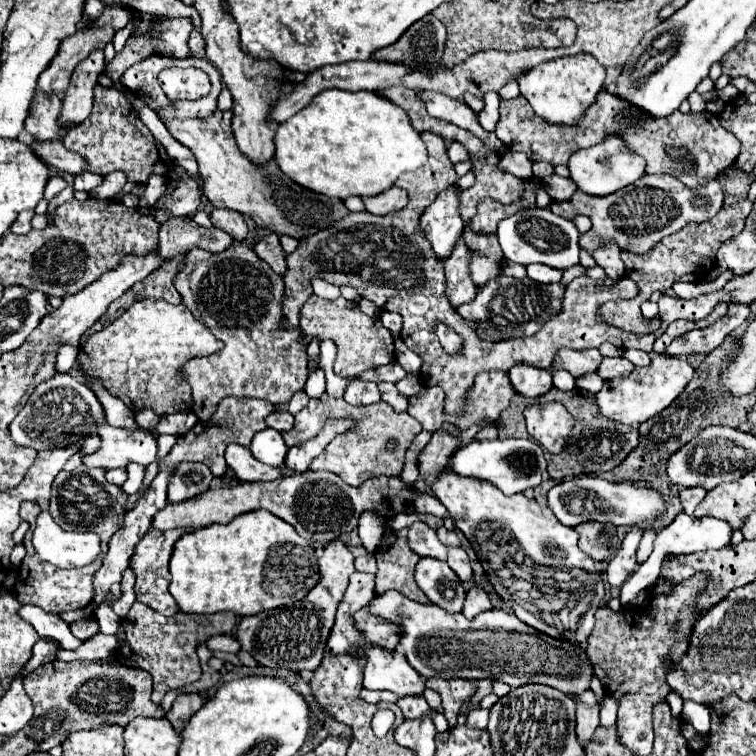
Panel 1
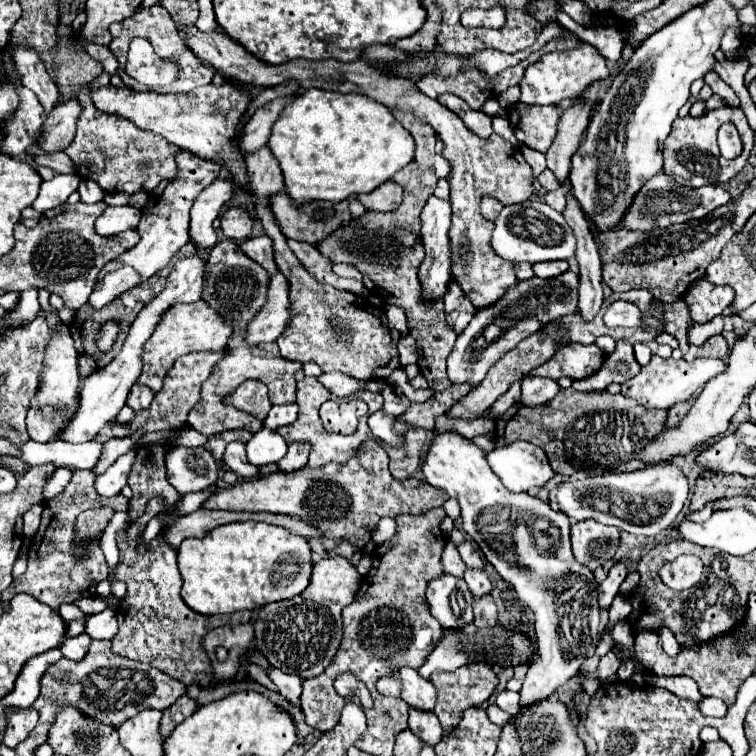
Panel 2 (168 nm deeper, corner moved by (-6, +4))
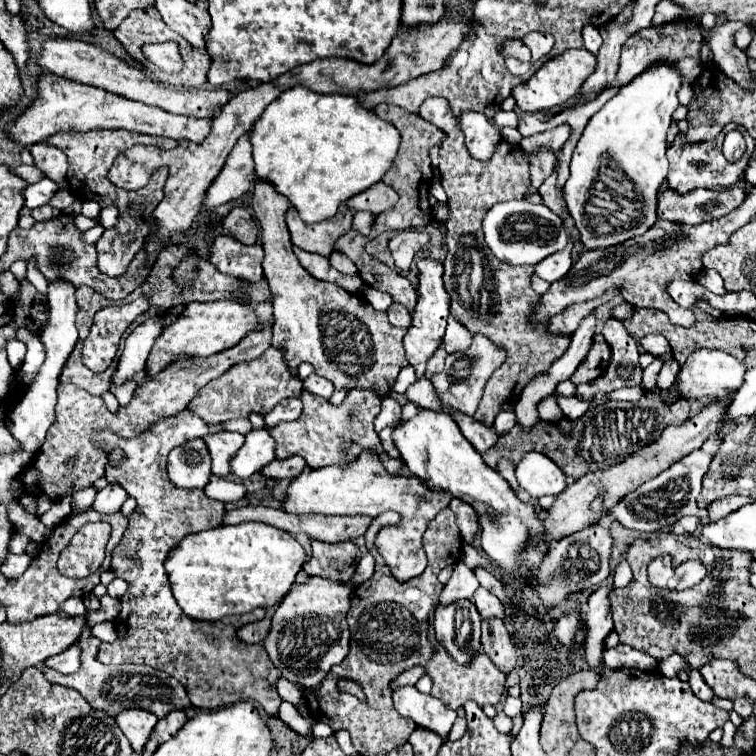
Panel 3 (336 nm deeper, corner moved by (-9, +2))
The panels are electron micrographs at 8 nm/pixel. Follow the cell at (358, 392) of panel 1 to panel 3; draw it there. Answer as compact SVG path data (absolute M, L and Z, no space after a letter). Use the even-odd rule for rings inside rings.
M309 375L305 381L303 381L303 389L313 393L313 395L319 395L319 397L325 397L329 399L331 393L333 393L333 383L329 383L329 379L325 377L319 377L319 375Z

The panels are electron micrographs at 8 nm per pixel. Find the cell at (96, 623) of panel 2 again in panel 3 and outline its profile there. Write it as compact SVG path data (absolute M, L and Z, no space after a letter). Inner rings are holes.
M99 623L99 625L95 625L91 631L93 631L93 635L95 635L97 639L101 639L101 641L107 641L107 643L115 641L115 627L113 627L111 623Z

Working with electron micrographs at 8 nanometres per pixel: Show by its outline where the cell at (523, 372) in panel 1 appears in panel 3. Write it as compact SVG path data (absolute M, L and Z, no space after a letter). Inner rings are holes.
M553 395L547 397L547 399L543 399L543 401L539 403L537 411L539 411L539 415L541 415L543 421L559 421L559 419L563 419L563 411L557 407Z

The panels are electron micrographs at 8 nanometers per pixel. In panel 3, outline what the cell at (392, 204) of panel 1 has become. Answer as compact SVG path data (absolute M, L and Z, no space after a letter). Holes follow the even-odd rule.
M375 183L369 187L369 191L357 193L353 199L349 199L345 205L351 211L371 211L373 215L379 215L393 207L393 203L399 201L399 195L385 183Z

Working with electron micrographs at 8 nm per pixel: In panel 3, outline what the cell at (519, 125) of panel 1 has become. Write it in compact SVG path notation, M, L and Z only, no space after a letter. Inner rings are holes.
M735 123L727 124L721 132L721 135L713 141L705 141L705 143L695 143L695 145L687 145L683 143L683 135L677 135L675 137L675 143L673 147L667 151L667 159L669 159L669 175L667 175L667 185L671 185L671 189L675 189L677 193L687 193L687 191L693 191L697 187L705 187L705 189L715 189L715 187L731 187L733 183L737 183L747 167L747 161L753 153L753 147L755 147L755 141L749 137L747 130ZM738 129L745 141L747 141L747 149L745 149L745 155L743 159L739 159L737 163L729 163L723 153L721 153L721 145L723 145L725 135L733 130Z

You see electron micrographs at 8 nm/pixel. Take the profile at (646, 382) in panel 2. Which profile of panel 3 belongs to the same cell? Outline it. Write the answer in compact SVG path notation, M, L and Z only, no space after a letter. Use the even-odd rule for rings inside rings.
M701 349L701 351L693 351L693 355L689 355L687 363L683 365L675 387L677 391L683 393L685 399L717 399L717 397L725 397L727 393L733 393L741 387L743 383L743 373L745 373L747 365L739 359L735 359L733 355L725 353L725 351L713 351L713 349Z

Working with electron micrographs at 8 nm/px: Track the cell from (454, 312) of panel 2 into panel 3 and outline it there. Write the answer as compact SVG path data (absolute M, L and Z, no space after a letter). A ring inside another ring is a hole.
M449 317L449 325L447 325L447 333L443 337L443 345L447 353L461 353L471 345L473 335L453 317Z

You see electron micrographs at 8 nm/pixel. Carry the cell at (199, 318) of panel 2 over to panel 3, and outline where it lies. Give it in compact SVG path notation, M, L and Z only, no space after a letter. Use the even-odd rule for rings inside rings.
M213 301L213 303L189 303L177 321L165 329L149 353L145 373L155 375L165 369L173 357L191 355L191 357L209 357L229 347L235 347L245 335L261 329L261 321L253 305L243 305L237 301Z

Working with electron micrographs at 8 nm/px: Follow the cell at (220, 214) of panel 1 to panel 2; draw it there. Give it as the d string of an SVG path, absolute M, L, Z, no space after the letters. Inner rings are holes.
M230 207L228 211L224 211L224 215L220 217L222 221L222 233L228 237L228 239L234 239L234 241L244 241L250 237L250 231L252 231L252 219L250 215L240 209L240 207Z

